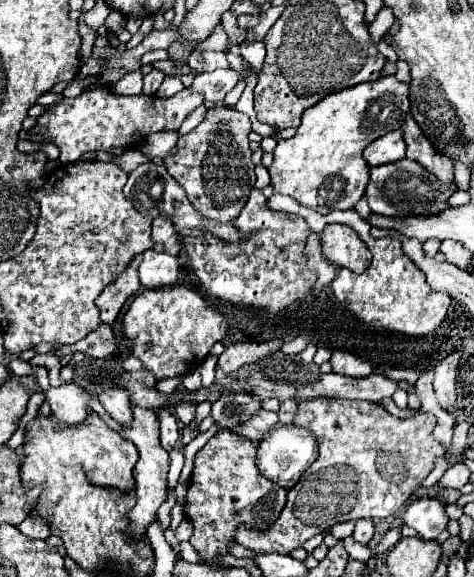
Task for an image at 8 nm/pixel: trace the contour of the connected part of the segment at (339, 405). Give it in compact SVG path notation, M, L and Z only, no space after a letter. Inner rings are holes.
M314 398L306 402L298 402L298 412L294 416L294 424L310 430L320 448L318 460L302 474L298 486L288 492L288 500L278 520L268 530L254 530L250 524L238 524L234 532L234 540L250 548L254 552L276 552L288 554L300 548L308 538L316 534L324 534L330 526L338 522L362 520L362 518L388 518L398 512L400 506L414 494L414 488L432 472L436 458L444 456L442 444L432 436L436 426L436 416L420 412L410 418L396 418L388 414L382 406L366 400L330 400L330 398Z

